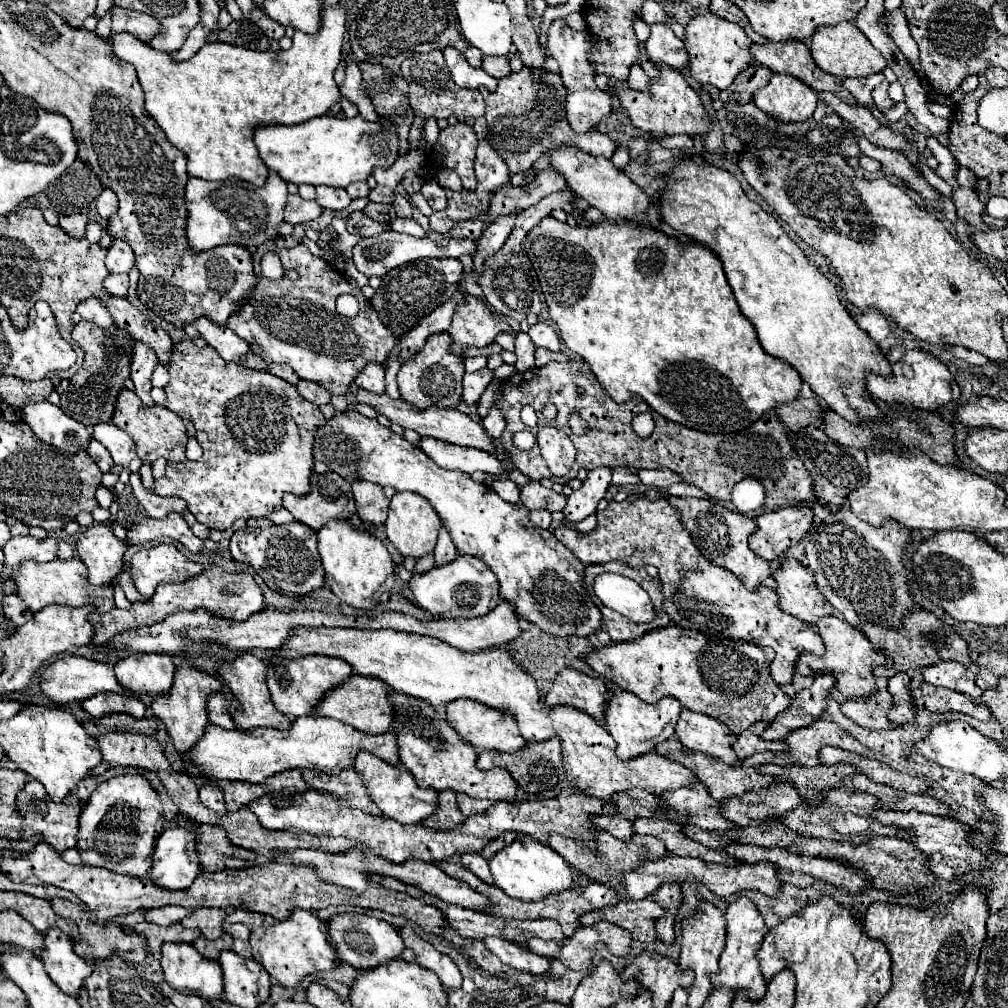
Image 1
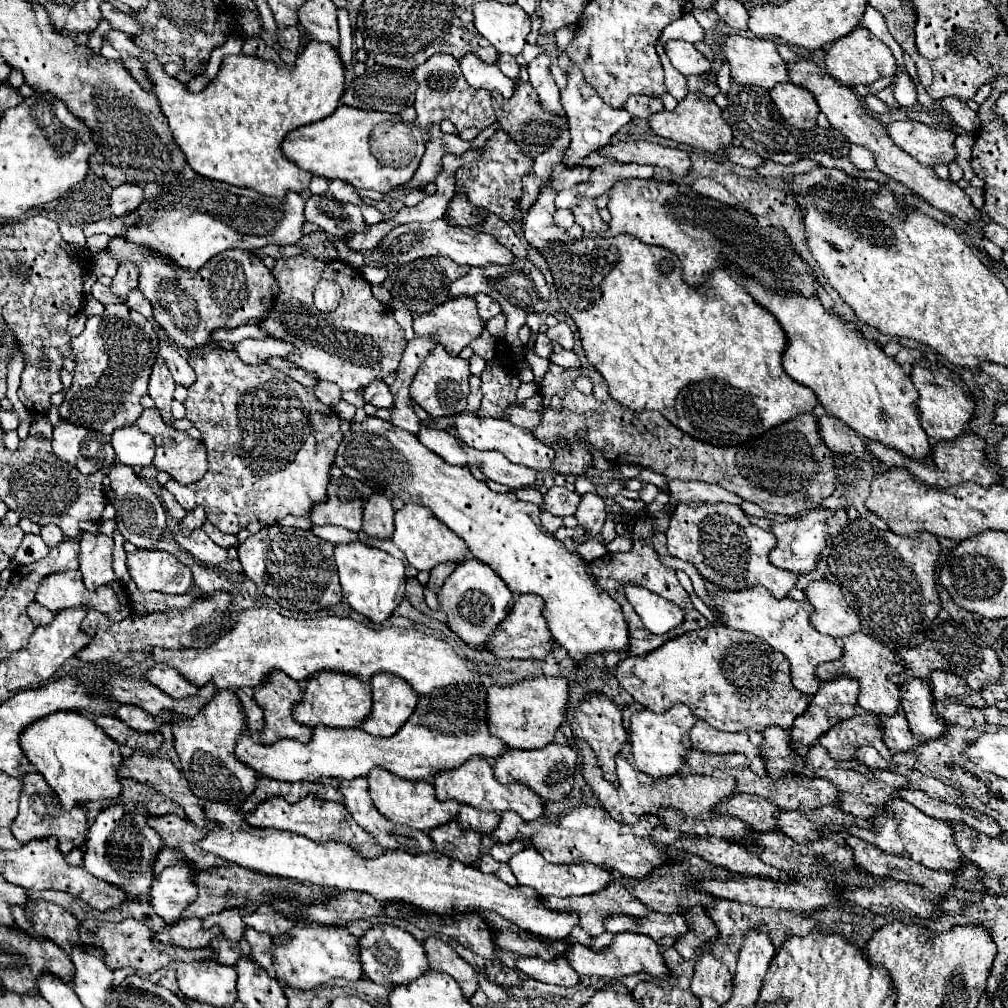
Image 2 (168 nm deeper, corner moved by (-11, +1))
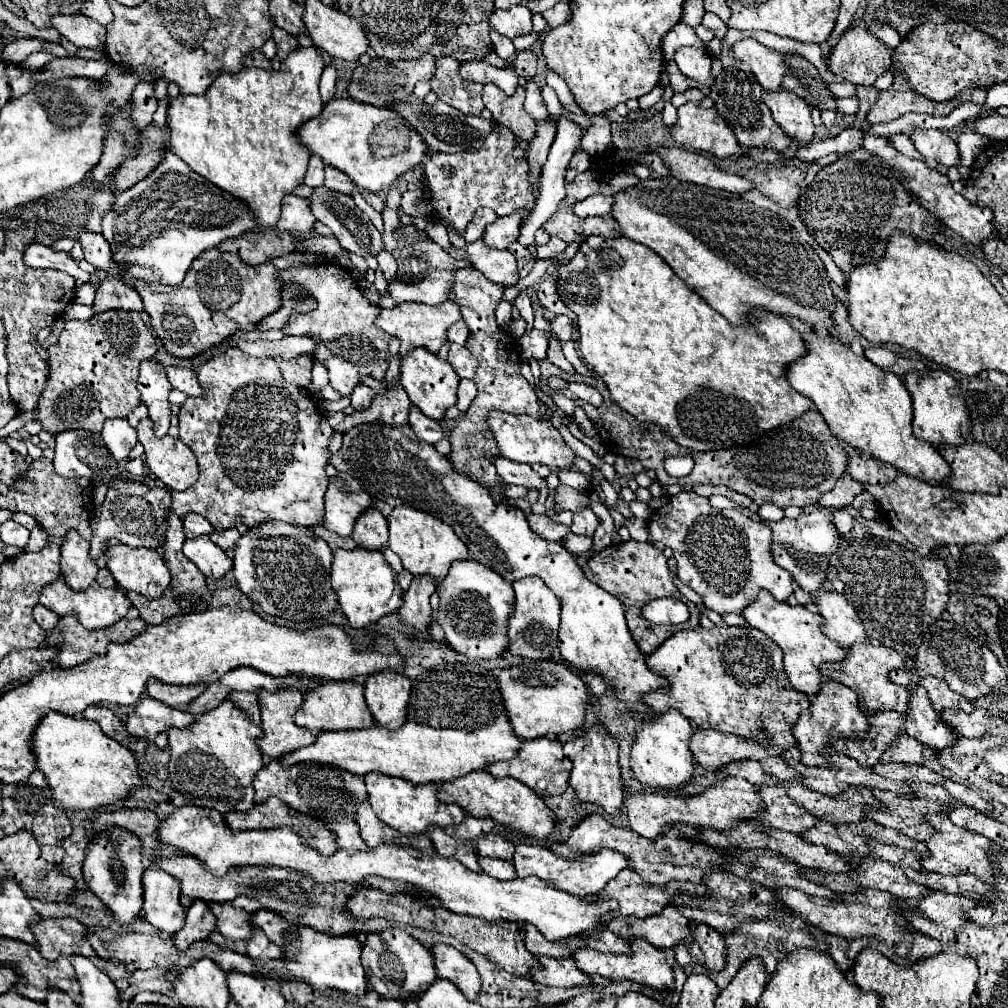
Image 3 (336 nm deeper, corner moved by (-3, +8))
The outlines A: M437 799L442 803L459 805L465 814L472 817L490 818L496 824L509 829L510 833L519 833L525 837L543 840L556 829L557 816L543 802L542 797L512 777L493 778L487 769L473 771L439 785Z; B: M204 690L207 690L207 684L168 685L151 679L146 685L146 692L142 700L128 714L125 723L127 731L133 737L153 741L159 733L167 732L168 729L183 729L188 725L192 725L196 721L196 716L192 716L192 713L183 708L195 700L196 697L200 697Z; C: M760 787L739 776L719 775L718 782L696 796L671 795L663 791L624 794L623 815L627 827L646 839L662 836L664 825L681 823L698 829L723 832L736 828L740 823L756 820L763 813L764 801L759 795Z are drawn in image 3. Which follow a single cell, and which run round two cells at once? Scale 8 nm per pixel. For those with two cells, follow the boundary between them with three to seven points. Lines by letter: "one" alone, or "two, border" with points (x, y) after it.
A: one
B: two, border (145, 695), (150, 695), (169, 706), (182, 709)
C: one

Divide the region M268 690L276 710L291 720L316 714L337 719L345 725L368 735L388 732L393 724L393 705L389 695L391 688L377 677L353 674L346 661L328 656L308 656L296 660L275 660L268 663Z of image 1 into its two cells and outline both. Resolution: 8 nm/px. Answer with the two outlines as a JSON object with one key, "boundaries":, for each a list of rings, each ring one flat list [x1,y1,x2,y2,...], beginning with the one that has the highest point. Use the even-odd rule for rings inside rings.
{"boundaries":[[[308,656,296,660,275,660,268,663,268,690,276,710,291,720,315,714,315,707,332,689,339,688,353,675,353,669,346,661,328,656]],[[353,674,348,681,339,688,329,692,327,696,315,707,315,714,321,717,337,719,345,725,368,735,380,735,388,732,393,724,393,705,389,695,391,688,377,677]]]}

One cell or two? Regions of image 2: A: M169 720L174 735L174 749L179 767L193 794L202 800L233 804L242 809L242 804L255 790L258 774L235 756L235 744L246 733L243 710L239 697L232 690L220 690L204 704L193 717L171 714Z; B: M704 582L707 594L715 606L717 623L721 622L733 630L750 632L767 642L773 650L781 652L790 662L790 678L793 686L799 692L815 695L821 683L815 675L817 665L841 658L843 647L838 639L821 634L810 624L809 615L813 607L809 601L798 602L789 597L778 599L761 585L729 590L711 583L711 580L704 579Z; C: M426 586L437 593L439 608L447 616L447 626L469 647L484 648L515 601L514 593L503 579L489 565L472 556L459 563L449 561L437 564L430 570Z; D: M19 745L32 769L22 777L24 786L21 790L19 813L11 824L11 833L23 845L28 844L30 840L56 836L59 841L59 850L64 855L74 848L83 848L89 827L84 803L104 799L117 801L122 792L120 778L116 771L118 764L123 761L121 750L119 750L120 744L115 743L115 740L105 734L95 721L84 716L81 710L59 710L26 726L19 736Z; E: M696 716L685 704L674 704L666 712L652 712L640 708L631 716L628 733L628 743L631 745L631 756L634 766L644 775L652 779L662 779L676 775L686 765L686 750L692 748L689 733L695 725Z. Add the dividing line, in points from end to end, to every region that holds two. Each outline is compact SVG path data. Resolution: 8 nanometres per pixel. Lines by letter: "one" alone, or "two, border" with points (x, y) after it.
A: one
B: one
C: two, border (458, 563), (443, 581), (437, 592)
D: two, border (32, 769), (42, 776), (66, 809), (71, 809), (76, 804), (83, 805)
E: one

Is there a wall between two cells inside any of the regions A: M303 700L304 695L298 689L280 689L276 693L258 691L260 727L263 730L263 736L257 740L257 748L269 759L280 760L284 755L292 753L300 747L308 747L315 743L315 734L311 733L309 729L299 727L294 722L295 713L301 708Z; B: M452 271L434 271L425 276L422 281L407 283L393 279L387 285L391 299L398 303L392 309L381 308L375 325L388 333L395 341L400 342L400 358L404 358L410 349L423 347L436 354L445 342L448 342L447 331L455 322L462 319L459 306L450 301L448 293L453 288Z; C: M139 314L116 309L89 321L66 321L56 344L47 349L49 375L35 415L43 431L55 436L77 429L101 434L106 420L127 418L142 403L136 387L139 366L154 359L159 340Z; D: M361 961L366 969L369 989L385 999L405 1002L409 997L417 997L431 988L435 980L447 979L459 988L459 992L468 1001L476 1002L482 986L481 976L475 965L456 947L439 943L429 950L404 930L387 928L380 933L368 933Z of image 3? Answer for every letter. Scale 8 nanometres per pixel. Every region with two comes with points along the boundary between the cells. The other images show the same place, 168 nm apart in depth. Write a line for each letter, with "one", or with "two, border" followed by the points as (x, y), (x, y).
A: one
B: two, border (448, 300), (434, 305), (413, 301), (400, 302), (398, 304)
C: one
D: two, border (430, 950), (434, 964), (438, 978)

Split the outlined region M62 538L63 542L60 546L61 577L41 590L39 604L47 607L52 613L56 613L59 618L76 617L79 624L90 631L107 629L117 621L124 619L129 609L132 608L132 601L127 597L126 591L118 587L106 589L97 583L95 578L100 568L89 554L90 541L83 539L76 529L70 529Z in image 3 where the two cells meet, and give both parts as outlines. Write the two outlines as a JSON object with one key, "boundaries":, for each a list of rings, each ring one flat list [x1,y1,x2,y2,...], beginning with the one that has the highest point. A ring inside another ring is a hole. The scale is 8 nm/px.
{"boundaries":[[[76,529,65,534,60,546,60,576,73,591,86,591,96,581,96,561,89,554,90,541,81,537]],[[61,577,41,590,39,604,47,607,52,613,56,613,59,618,65,616,76,617,79,624,90,631,111,627,117,621,124,619,129,609,132,608,132,601,127,597,126,591,118,587,106,589,96,580,91,583,91,586,86,591,78,592,67,586,67,583,62,581]]]}

